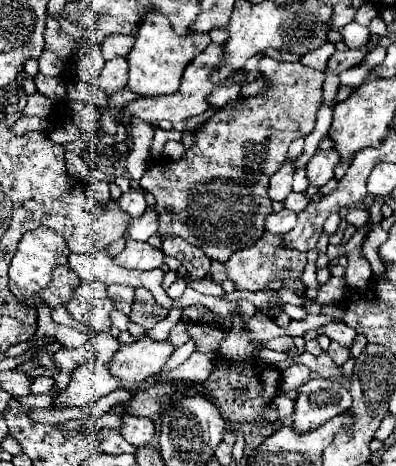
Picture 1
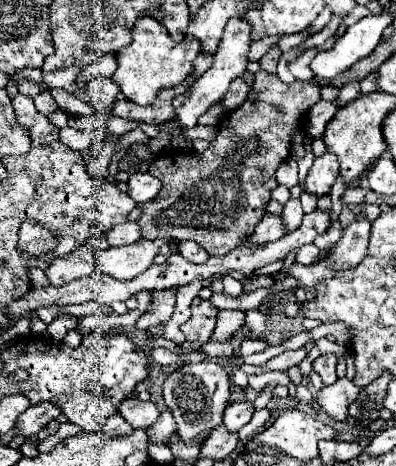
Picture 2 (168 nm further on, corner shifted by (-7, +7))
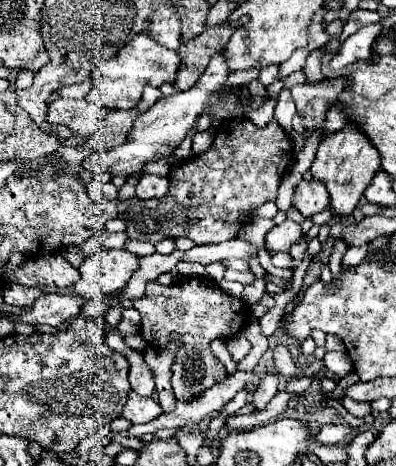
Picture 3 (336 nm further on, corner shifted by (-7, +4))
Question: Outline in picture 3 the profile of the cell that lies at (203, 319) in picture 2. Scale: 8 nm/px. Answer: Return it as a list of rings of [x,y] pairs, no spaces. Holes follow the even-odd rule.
[[[205,275],[185,277],[169,287],[149,281],[141,299],[133,299],[133,307],[141,315],[141,337],[153,347],[167,347],[173,333],[179,335],[181,345],[175,351],[171,365],[171,385],[175,397],[181,401],[193,399],[201,391],[225,379],[225,365],[213,355],[211,341],[227,341],[231,335],[243,329],[245,319],[249,319],[249,305],[243,299],[225,293],[213,279]]]

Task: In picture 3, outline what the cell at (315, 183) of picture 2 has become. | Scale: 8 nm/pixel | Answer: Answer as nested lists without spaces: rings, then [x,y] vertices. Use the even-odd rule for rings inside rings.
[[[299,181],[293,193],[293,207],[303,215],[303,217],[313,217],[315,213],[321,213],[329,205],[329,195],[327,189],[323,187],[321,181]]]

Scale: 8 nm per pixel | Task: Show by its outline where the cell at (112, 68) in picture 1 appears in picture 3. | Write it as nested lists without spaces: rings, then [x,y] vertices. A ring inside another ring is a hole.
[[[57,99],[49,103],[45,121],[51,125],[65,125],[75,131],[75,137],[87,137],[95,133],[97,121],[107,115],[107,109],[87,103],[85,99]]]

